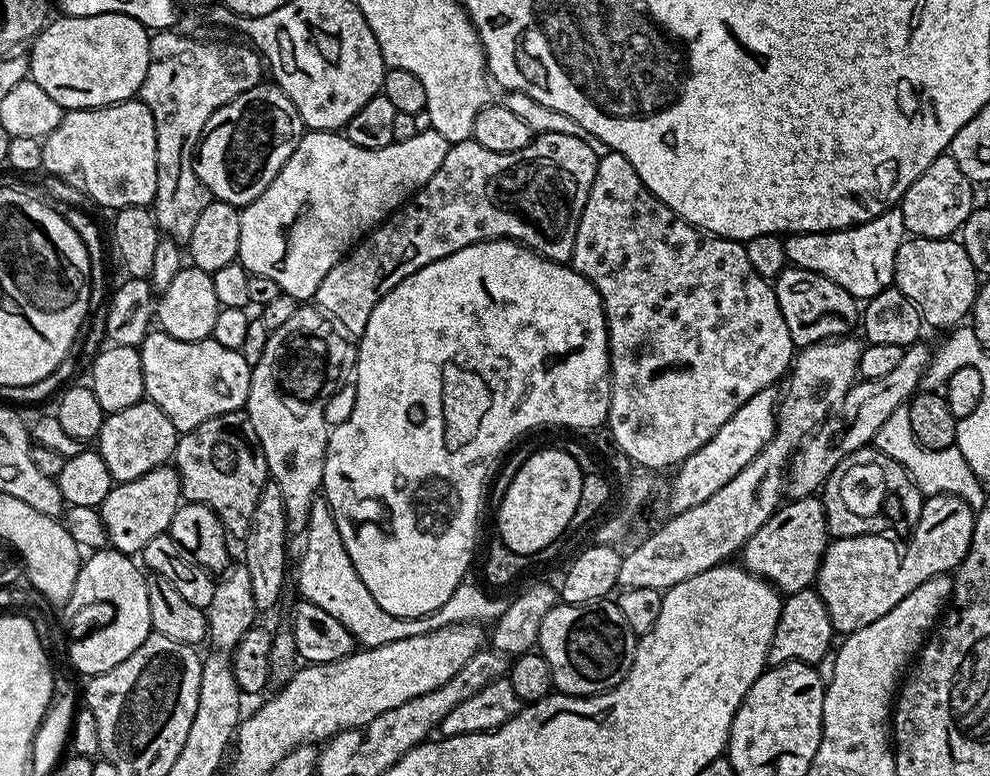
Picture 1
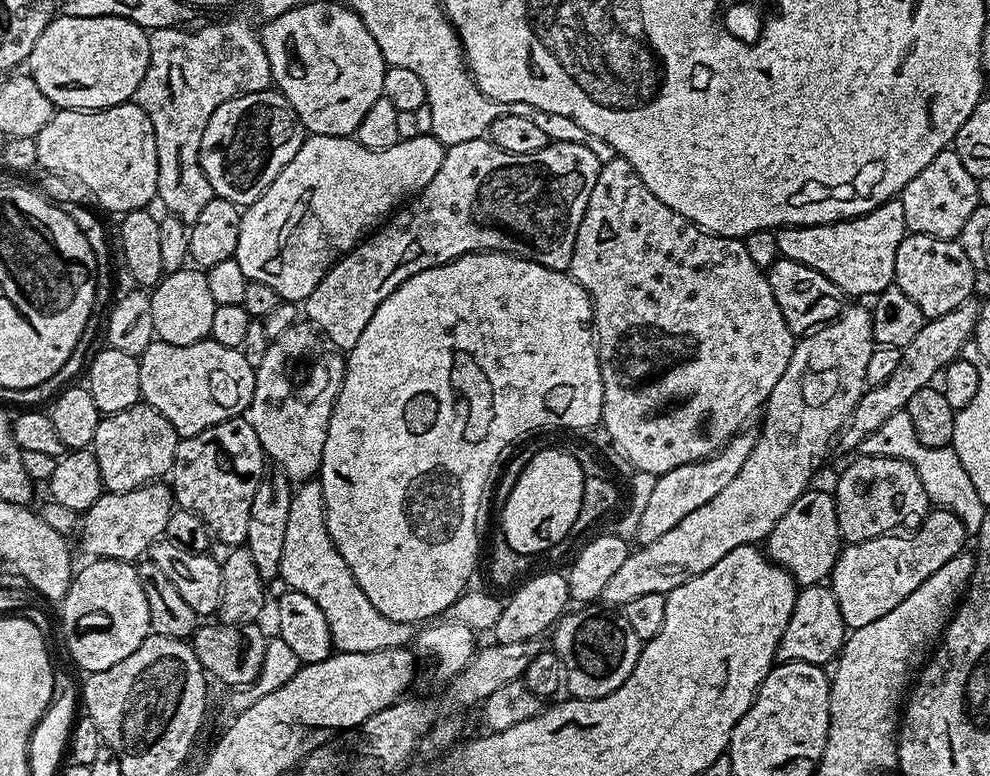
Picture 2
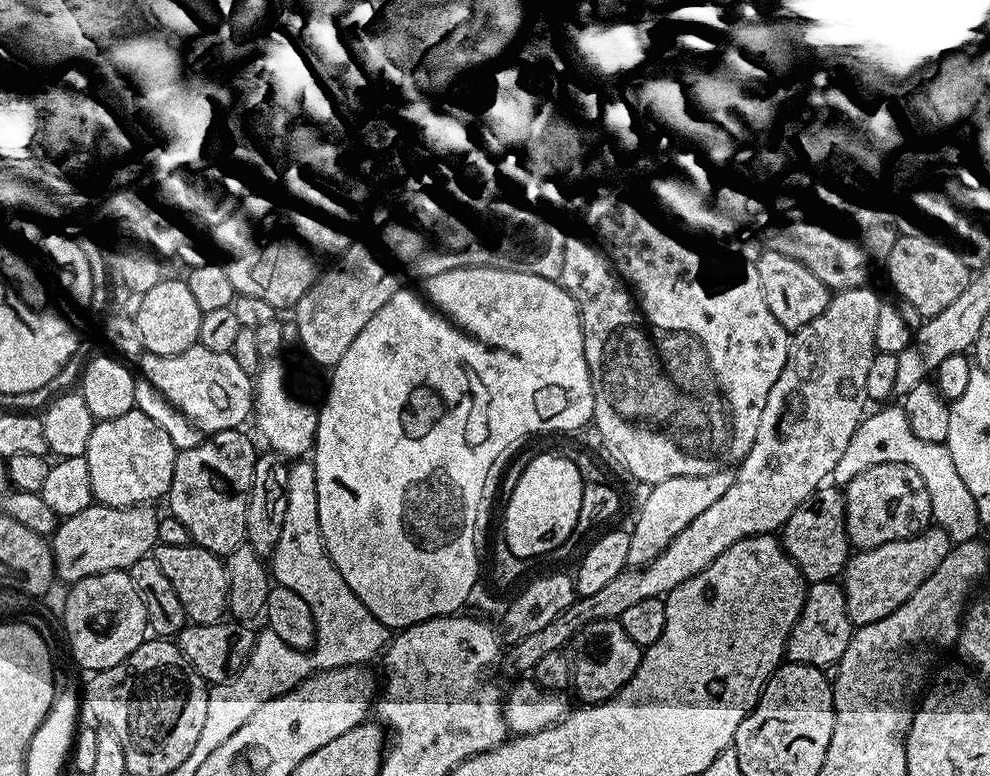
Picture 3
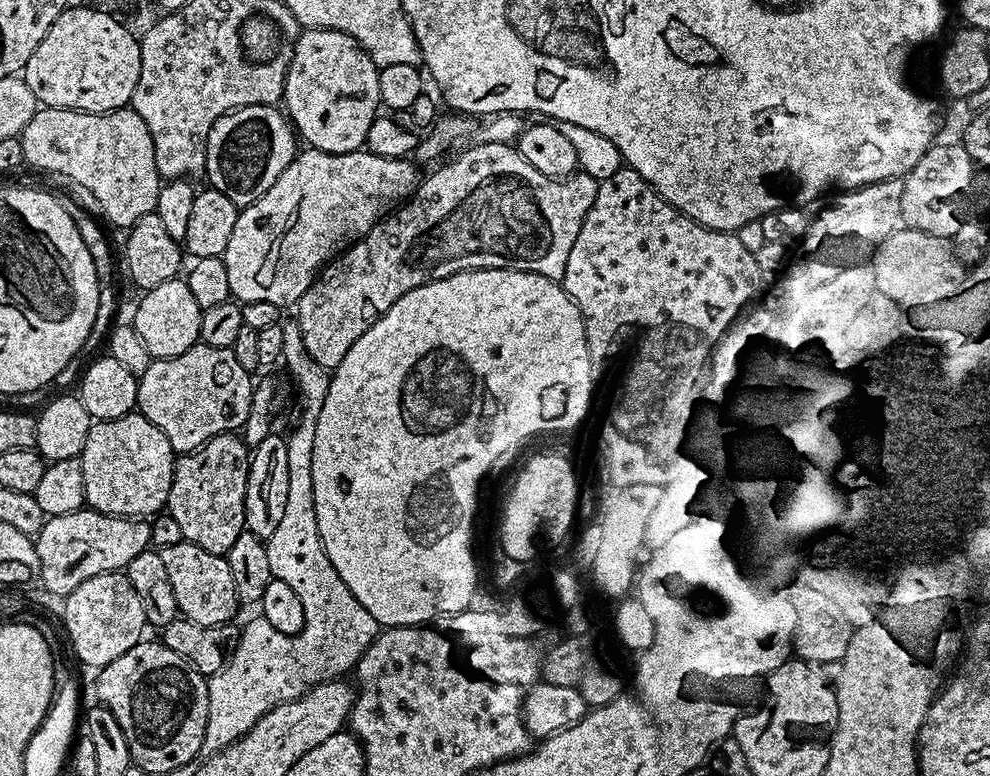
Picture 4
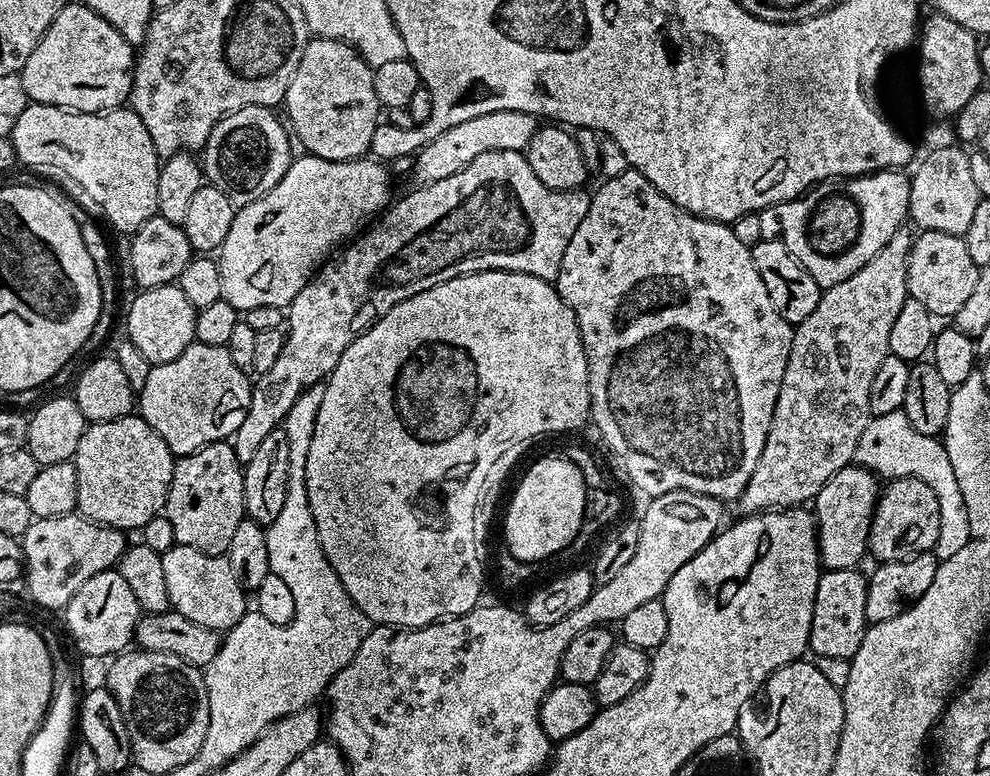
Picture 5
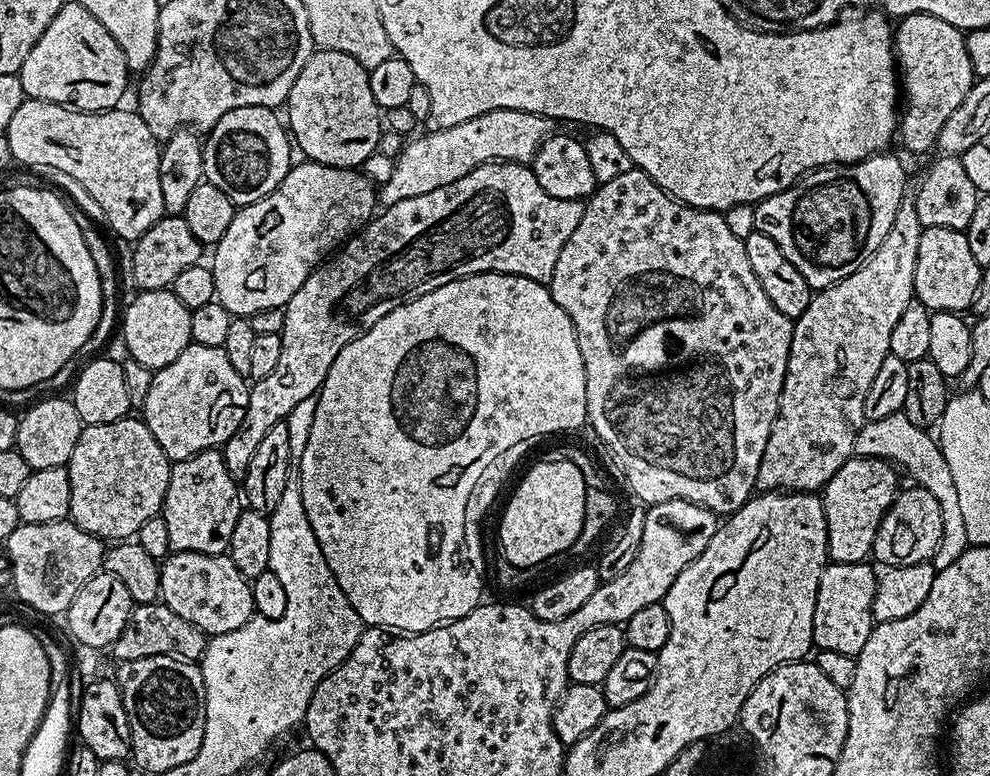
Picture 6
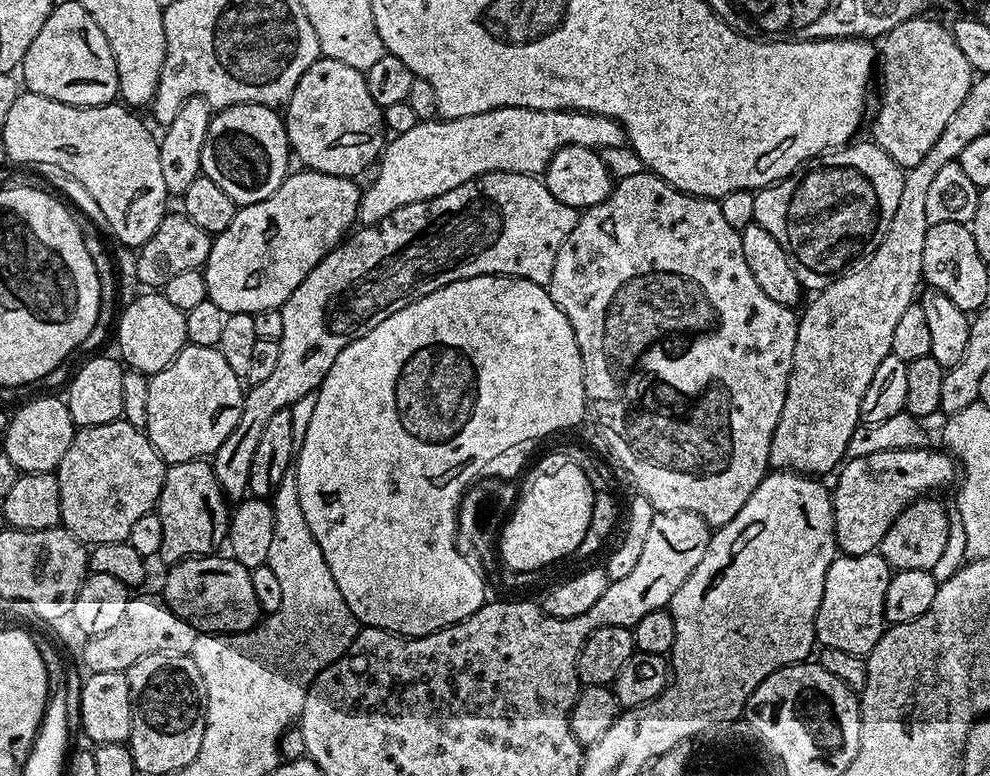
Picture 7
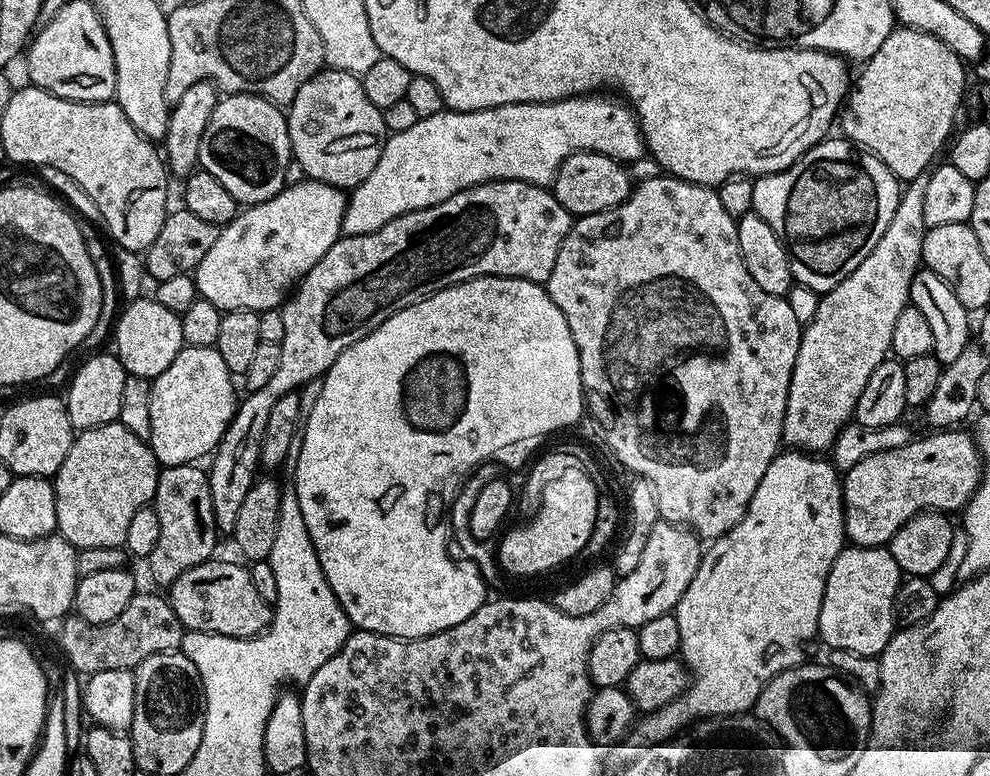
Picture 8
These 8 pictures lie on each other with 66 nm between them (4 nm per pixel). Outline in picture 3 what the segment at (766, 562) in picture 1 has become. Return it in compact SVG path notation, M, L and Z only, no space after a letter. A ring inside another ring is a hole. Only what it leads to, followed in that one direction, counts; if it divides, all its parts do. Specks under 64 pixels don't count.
M821 486L816 489L794 514L785 522L782 529L782 543L788 557L798 566L801 576L808 584L836 580L848 565L850 545L847 528L844 525L844 495L839 487Z

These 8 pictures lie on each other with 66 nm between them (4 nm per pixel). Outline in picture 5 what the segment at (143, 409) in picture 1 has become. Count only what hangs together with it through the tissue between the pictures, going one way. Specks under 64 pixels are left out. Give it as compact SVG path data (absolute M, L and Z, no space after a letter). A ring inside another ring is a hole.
M139 414L89 423L82 434L82 442L78 442L74 463L78 472L76 506L79 515L93 520L96 524L104 524L107 528L143 530L150 518L163 513L176 460L170 446L162 442L159 434Z

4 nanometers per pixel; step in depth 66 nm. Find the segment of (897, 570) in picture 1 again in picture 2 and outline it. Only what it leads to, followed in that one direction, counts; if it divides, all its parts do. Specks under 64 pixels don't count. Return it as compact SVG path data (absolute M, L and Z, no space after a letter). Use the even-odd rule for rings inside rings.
M932 510L920 523L919 528L906 535L908 537L905 540L899 540L898 536L887 534L861 544L845 543L841 547L840 557L836 560L830 577L830 587L838 604L838 610L842 612L845 629L870 626L870 622L882 618L882 614L890 614L890 610L894 610L898 602L914 594L914 590L918 590L918 586L922 586L922 582L926 582L926 578L930 578L934 570L942 570L942 566L946 566L950 558L961 552L965 547L966 531L962 521L951 510Z

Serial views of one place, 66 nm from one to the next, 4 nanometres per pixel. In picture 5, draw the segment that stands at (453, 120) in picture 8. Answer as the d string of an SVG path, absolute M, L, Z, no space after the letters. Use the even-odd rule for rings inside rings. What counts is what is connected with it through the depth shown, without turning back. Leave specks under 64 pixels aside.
M498 110L482 114L478 118L470 118L470 122L462 122L446 130L446 134L438 134L438 138L430 140L426 147L416 153L414 163L417 181L420 184L429 184L448 178L450 174L458 174L458 170L478 158L478 154L486 154L490 150L524 152L537 127L537 117L518 110Z

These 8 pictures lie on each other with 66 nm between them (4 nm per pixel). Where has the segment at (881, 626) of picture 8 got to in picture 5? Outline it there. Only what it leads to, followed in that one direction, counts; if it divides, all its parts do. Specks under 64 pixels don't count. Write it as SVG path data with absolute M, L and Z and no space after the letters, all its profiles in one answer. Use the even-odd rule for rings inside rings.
M856 568L821 571L808 639L809 649L816 656L851 660L858 646L862 646L862 638L870 624L866 614L868 579Z

